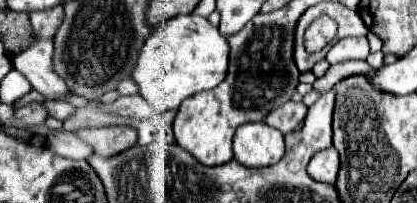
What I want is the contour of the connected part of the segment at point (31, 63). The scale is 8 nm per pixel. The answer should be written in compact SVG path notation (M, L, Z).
M50 38L38 40L32 48L24 50L16 58L16 70L28 78L34 90L38 90L46 100L64 100L68 94L66 82L52 74L52 52L54 42Z

